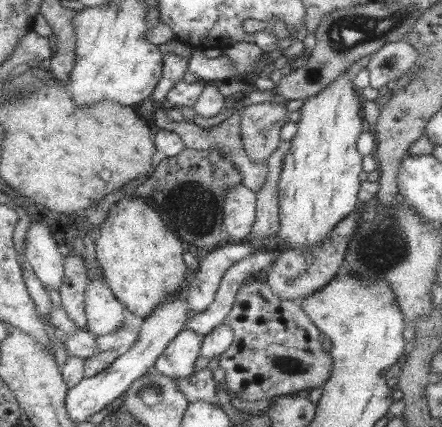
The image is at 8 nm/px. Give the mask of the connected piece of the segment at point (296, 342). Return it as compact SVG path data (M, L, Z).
M255 281L239 289L235 304L223 320L233 330L234 341L219 358L219 367L225 371L222 387L234 397L252 402L288 396L302 389L321 387L329 379L331 353L325 353L321 331L299 305L298 300L278 299L267 283Z

